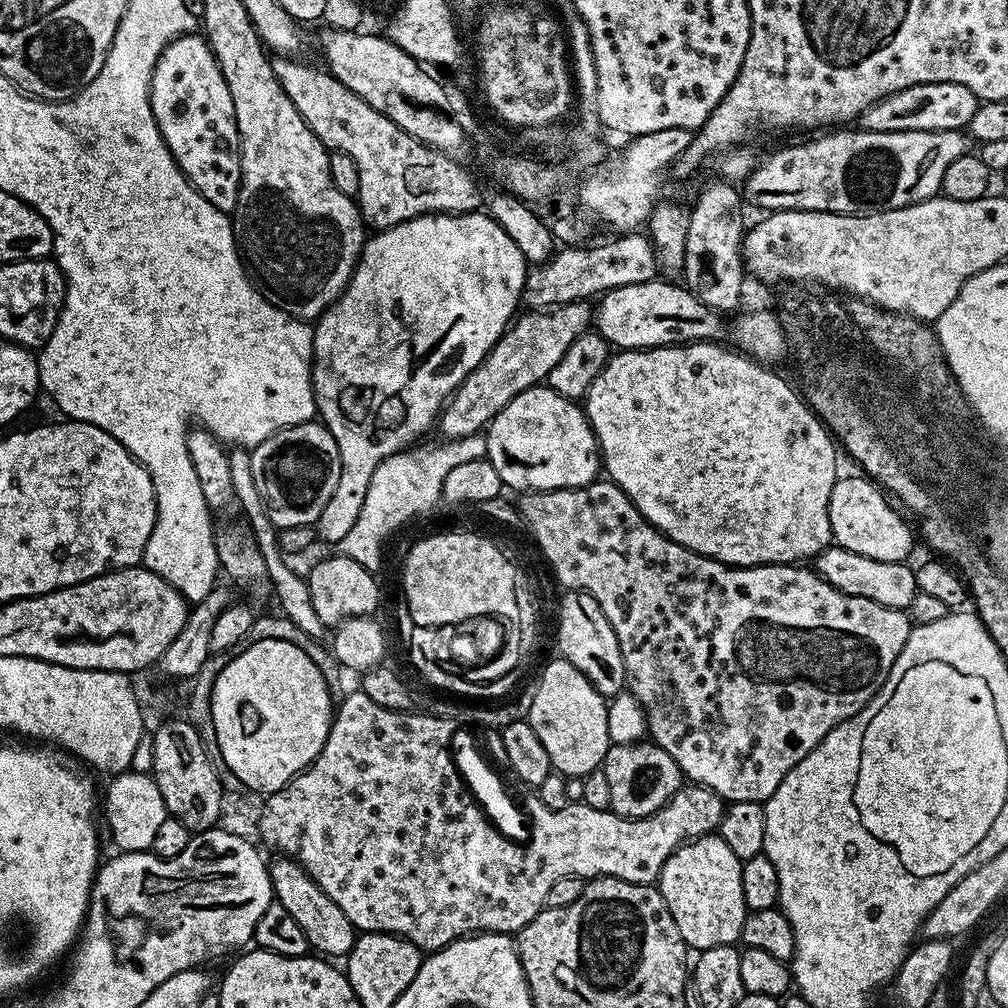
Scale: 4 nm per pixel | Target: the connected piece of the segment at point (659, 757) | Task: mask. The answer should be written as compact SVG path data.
M651 742L612 744L602 767L610 781L611 811L619 816L635 818L654 814L682 786L678 762L674 762L666 750Z

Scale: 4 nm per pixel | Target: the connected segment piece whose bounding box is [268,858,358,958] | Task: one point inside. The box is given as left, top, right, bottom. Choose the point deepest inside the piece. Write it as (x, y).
(327, 929)

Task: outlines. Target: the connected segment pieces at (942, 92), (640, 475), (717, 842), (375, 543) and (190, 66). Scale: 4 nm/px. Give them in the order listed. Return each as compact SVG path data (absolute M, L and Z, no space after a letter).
M934 82L933 84L915 84L906 90L896 92L872 105L862 117L863 127L870 132L905 132L922 130L923 132L941 132L967 129L978 107L976 96L966 86L954 82Z
M720 342L671 344L668 348L620 350L609 355L606 366L598 374L598 378L594 378L594 382L588 387L588 395L582 400L584 413L588 416L600 447L603 471L607 479L628 495L630 502L634 502L636 509L662 535L690 550L701 552L703 556L711 556L713 560L721 560L724 564L733 566L796 564L807 561L804 560L807 556L815 558L833 543L828 503L838 479L837 445L820 417L814 415L812 409L804 403L799 391L793 385L791 388L776 370L739 350L723 348L724 346Z
M718 834L699 836L697 840L681 844L666 858L658 887L689 949L735 945L739 941L746 915L741 863Z
M484 434L457 440L445 439L440 443L444 444L395 452L376 467L374 478L370 478L370 486L366 490L366 502L362 502L362 510L358 514L358 522L354 522L350 534L342 538L338 546L339 555L354 558L354 562L367 568L369 572L379 573L380 559L384 556L384 539L395 528L402 527L407 520L412 520L415 516L430 511L436 503L441 503L446 474L450 474L454 466L483 460L488 455Z
M185 34L171 40L162 50L154 66L150 86L150 106L154 122L174 158L174 162L184 171L184 177L200 191L202 198L225 214L236 211L238 190L240 189L240 135L234 114L234 98L230 98L230 86L222 78L222 70L216 55L207 40L200 34Z

